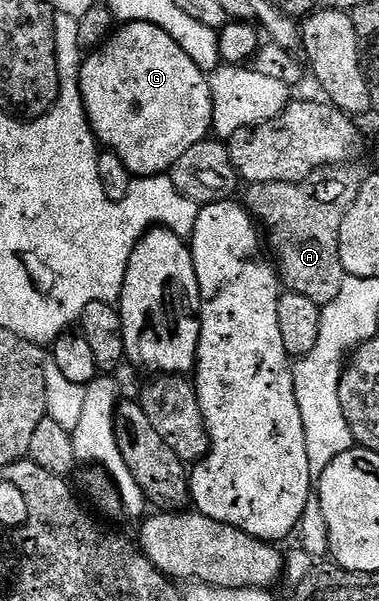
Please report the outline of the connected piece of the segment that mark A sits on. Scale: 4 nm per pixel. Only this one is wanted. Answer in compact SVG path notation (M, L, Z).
M351 166L320 168L299 182L253 184L246 190L246 207L260 225L267 224L282 287L288 292L305 294L317 305L328 304L341 294L344 271L339 239L341 222L359 193L361 176Z

